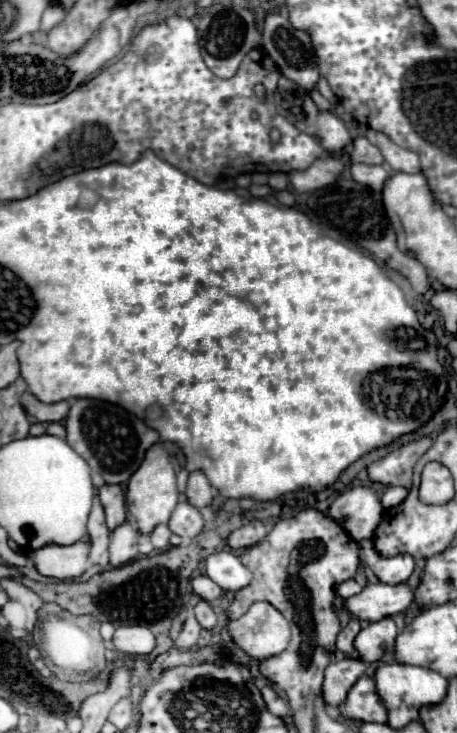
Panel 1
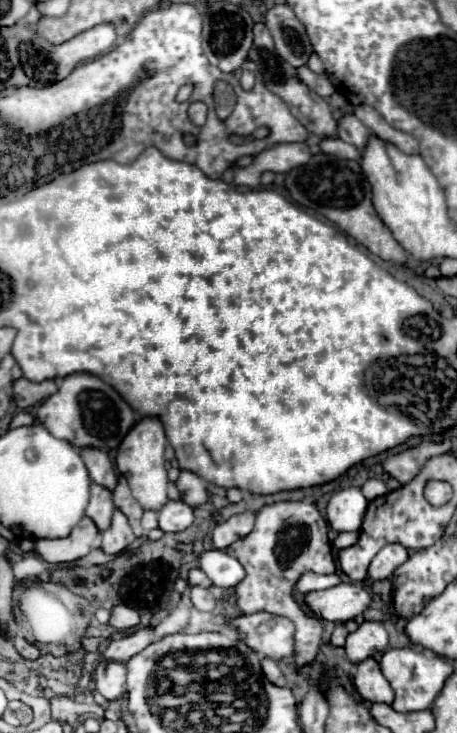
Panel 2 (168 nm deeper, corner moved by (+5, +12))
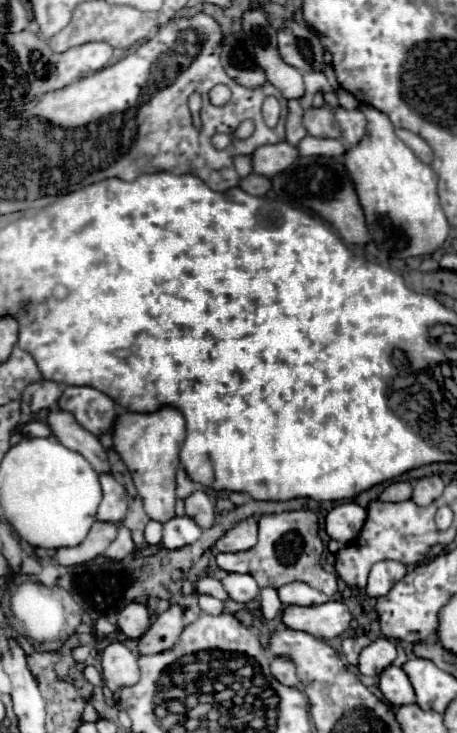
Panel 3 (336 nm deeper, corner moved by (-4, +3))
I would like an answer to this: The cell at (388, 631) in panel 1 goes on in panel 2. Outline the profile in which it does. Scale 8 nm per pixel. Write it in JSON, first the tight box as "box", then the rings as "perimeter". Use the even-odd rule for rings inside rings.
{"box":[345,622,387,664],"perimeter":[[[363,622],[353,634],[347,636],[345,652],[353,664],[361,664],[365,658],[383,652],[387,648],[387,632],[381,622]]]}

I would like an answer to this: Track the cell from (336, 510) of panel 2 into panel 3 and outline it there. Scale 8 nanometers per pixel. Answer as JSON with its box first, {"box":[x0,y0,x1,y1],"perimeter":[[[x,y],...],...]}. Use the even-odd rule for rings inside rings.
{"box":[326,503,368,543],"perimeter":[[[342,503],[338,507],[334,507],[328,517],[326,517],[326,533],[340,541],[340,543],[352,543],[362,527],[364,521],[368,517],[368,509],[358,505],[358,503]]]}

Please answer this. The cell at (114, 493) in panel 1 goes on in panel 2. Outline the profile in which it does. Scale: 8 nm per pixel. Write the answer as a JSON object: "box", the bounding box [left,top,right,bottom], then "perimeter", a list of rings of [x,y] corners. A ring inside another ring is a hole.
{"box":[79,448,117,490],"perimeter":[[[81,448],[79,452],[89,470],[91,480],[113,490],[117,486],[117,470],[107,452],[99,452],[99,448]]]}

